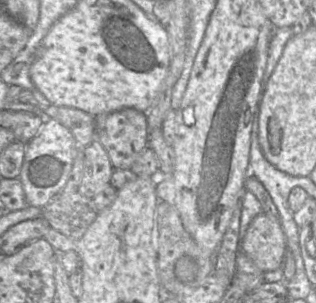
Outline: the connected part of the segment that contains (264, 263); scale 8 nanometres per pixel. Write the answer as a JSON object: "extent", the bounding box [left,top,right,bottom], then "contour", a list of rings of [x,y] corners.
{"extent":[240,212,287,272],"contour":[[[264,212],[255,216],[240,241],[240,250],[263,272],[284,266],[287,246],[279,218]]]}

